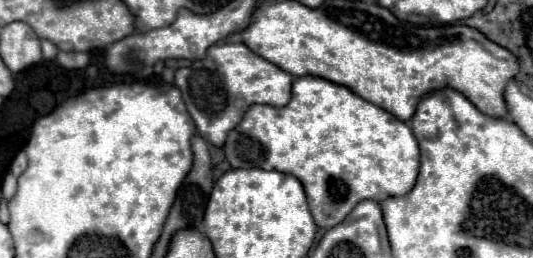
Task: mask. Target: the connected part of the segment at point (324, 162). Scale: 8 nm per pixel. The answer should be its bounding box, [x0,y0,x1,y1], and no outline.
[225,76,419,228]

